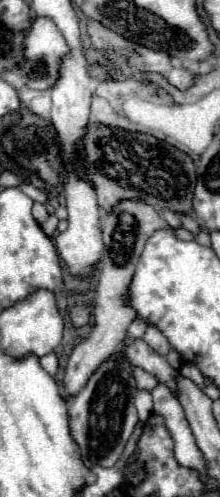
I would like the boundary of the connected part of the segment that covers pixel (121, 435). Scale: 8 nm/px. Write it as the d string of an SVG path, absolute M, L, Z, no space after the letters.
M117 351L97 367L97 371L85 383L85 387L71 401L71 435L79 445L81 459L87 467L113 467L121 459L125 445L139 421L137 409L133 405L135 393L137 385L133 377L133 365L121 351Z

